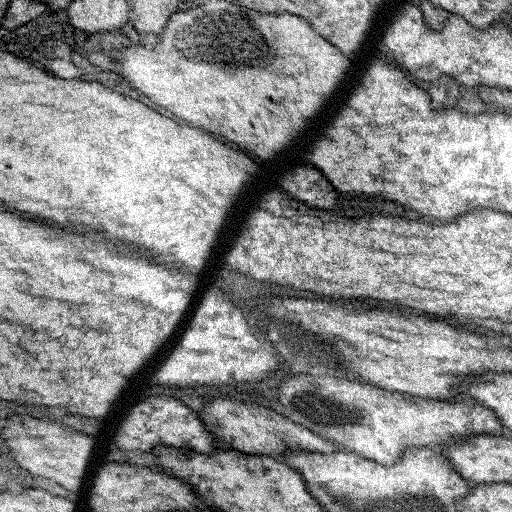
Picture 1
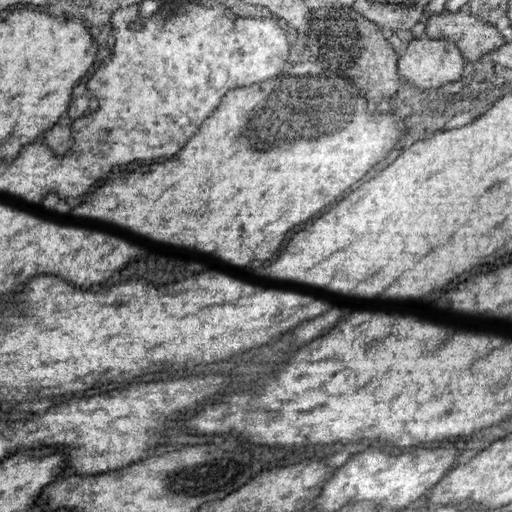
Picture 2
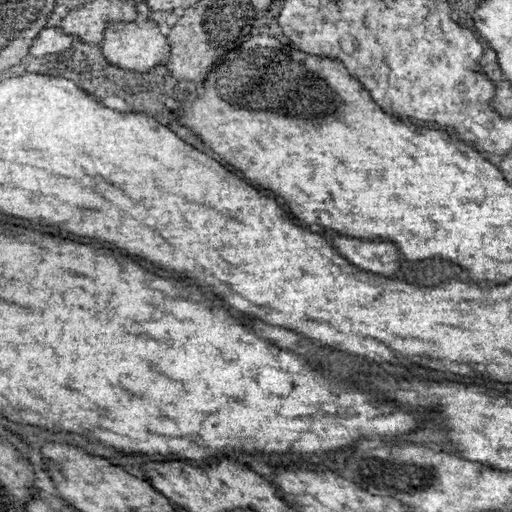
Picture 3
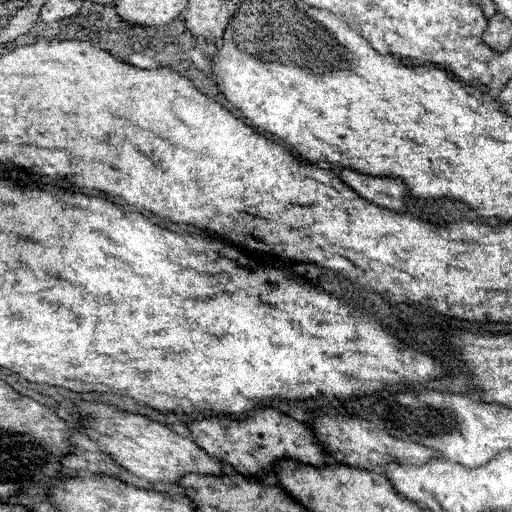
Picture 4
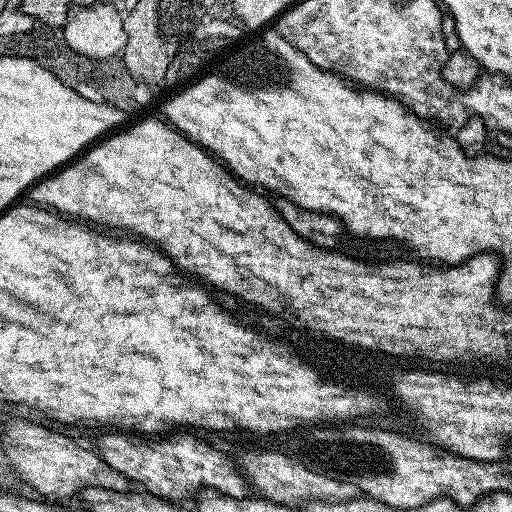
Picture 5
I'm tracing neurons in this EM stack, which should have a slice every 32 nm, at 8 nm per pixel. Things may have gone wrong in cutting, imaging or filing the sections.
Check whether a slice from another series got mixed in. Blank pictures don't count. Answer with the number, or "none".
none

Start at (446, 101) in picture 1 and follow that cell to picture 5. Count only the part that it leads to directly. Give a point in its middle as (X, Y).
(473, 138)

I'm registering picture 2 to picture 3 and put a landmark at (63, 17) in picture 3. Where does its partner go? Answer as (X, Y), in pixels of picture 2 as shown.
(502, 33)

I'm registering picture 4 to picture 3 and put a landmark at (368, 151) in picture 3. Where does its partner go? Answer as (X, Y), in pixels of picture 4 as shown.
(370, 93)

